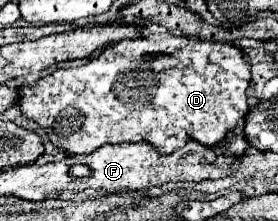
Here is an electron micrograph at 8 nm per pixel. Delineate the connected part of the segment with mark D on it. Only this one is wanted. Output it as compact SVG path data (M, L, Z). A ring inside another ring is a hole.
M150 24L144 28L143 32L134 37L134 39L124 39L120 43L114 43L110 47L106 47L98 57L94 57L92 61L88 61L86 65L80 65L80 67L68 67L68 69L56 69L54 73L38 79L34 83L34 87L30 85L22 85L20 91L18 91L18 107L22 111L24 117L28 117L30 121L38 123L50 137L50 141L54 143L56 149L68 153L68 155L80 155L80 153L90 153L90 151L96 151L98 147L106 145L106 143L138 143L138 141L146 141L154 147L156 153L162 153L162 155L170 155L174 153L176 149L184 147L190 139L206 145L206 147L216 147L224 141L226 133L232 131L238 121L248 113L248 95L246 95L246 89L250 85L250 63L244 55L244 51L240 47L236 47L234 43L215 42L215 41L192 41L188 37L182 35L175 36L170 35L165 27L156 24ZM149 54L151 57L144 59L144 55Z

